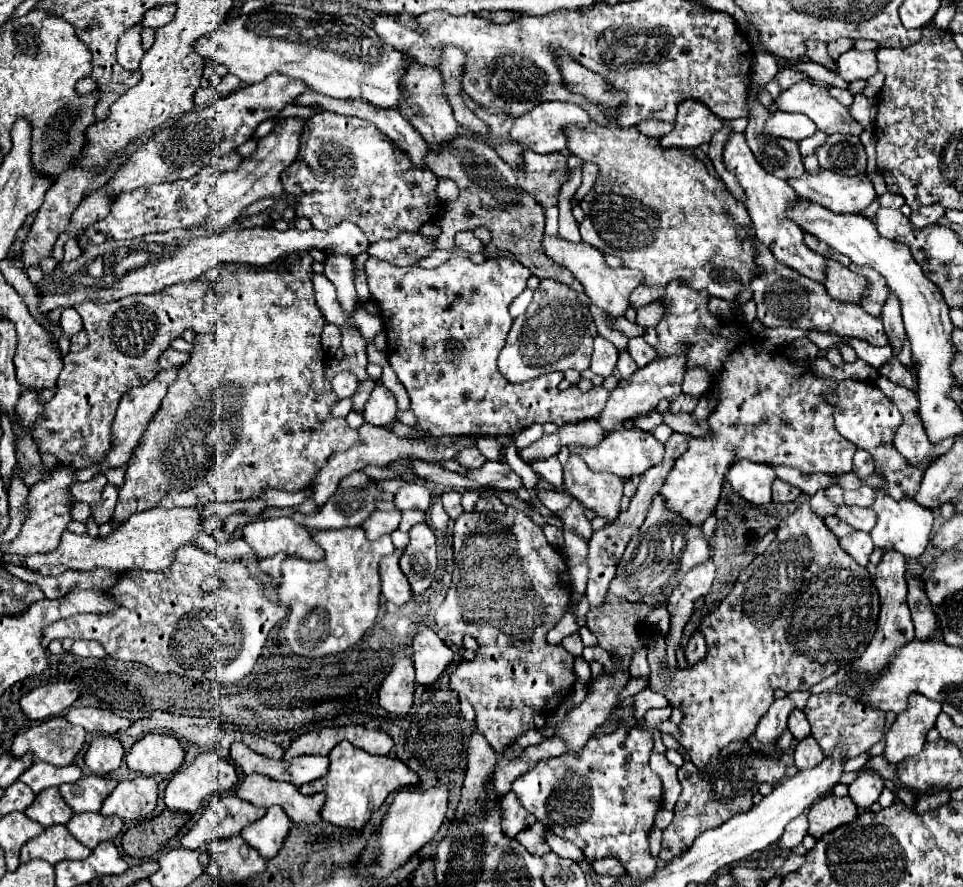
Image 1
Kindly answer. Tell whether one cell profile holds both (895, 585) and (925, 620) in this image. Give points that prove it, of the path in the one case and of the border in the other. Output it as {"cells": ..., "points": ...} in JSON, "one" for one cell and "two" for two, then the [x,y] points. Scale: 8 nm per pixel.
{"cells":"two","points":[[907,576],[906,581],[908,586],[908,594],[906,599],[911,613],[912,623],[914,624],[914,633],[916,639]]}

